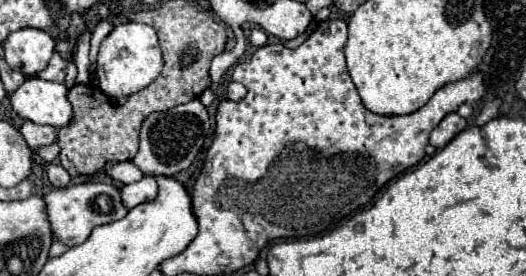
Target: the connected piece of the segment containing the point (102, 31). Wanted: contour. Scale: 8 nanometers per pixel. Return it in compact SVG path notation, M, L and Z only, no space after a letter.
M99 21L97 27L91 31L91 53L89 53L89 59L91 59L91 73L95 71L95 59L97 59L97 49L101 45L101 41L113 31L113 23L109 21Z

